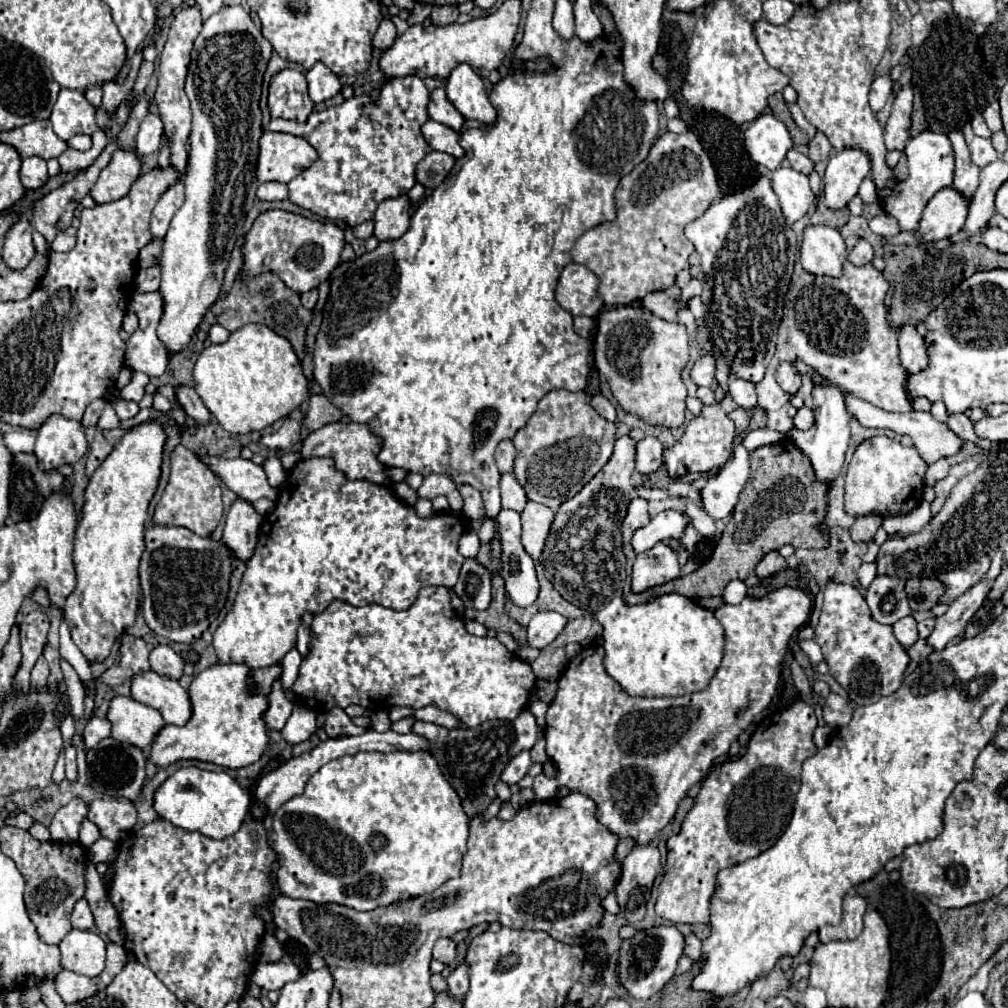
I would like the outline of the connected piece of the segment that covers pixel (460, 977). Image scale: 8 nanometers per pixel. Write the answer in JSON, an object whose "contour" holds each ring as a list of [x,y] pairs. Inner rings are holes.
{"contour":[[[462,961],[446,979],[448,981],[448,993],[454,995],[456,999],[464,999],[466,991],[468,991],[468,963]]]}

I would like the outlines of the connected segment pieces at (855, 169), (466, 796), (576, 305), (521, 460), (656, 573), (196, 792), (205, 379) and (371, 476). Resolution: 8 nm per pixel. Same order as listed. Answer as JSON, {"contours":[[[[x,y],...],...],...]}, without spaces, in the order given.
{"contours":[[[[846,147],[830,157],[824,175],[824,203],[828,209],[846,207],[858,193],[862,179],[870,173],[868,153],[860,147]]],[[[522,711],[512,721],[488,721],[486,725],[474,729],[446,729],[434,723],[416,721],[412,731],[432,741],[432,755],[438,759],[440,769],[444,771],[444,775],[448,775],[448,781],[462,797],[464,811],[468,813],[468,817],[486,811],[488,803],[496,797],[494,783],[500,779],[500,773],[506,763],[520,751],[532,749],[536,739],[542,737],[542,727],[536,723],[530,711]]],[[[570,263],[564,267],[558,287],[556,287],[556,301],[574,317],[586,315],[596,317],[602,309],[602,299],[598,295],[598,277],[584,265]]],[[[562,389],[550,391],[540,399],[536,413],[524,429],[520,429],[512,443],[518,451],[514,461],[514,475],[524,487],[530,501],[544,503],[550,509],[572,499],[608,463],[614,447],[614,423],[600,417],[590,405],[584,391],[568,393]]],[[[656,543],[652,549],[640,553],[632,569],[632,591],[640,593],[648,587],[662,585],[680,575],[680,565],[676,553],[664,545]]],[[[194,765],[176,769],[156,791],[154,811],[184,831],[198,831],[210,839],[224,839],[236,833],[250,811],[250,795],[224,771],[202,771]]],[[[246,325],[230,335],[230,339],[222,345],[206,347],[194,367],[194,389],[210,409],[214,419],[232,435],[246,435],[252,431],[262,431],[270,427],[274,421],[286,417],[290,411],[300,407],[306,399],[310,399],[308,381],[302,375],[302,365],[288,339],[276,335],[266,325]]],[[[338,421],[324,425],[318,431],[312,431],[306,441],[302,443],[302,457],[334,457],[336,467],[348,477],[348,479],[366,479],[370,483],[378,485],[394,485],[394,481],[388,477],[388,467],[378,461],[378,453],[382,447],[382,439],[364,423],[354,421]]]]}

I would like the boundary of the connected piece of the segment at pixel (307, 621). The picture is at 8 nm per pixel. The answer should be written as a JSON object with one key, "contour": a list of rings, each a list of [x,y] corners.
{"contour":[[[306,613],[306,615],[304,615],[304,619],[302,619],[302,625],[298,627],[298,645],[296,645],[296,649],[300,651],[300,655],[302,655],[302,657],[306,657],[306,655],[308,655],[308,647],[310,647],[310,633],[312,633],[310,625],[312,625],[312,615],[310,615],[310,613]]]}

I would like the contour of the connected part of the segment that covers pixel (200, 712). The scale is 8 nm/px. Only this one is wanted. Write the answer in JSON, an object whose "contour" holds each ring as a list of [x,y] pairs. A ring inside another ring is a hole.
{"contour":[[[216,663],[204,669],[196,675],[188,689],[192,719],[184,727],[166,725],[152,743],[150,761],[158,767],[166,767],[182,759],[200,759],[228,769],[240,769],[256,763],[270,741],[264,713],[270,703],[268,695],[272,685],[280,679],[280,675],[280,663],[264,669],[250,669],[246,663]],[[250,685],[256,687],[254,693],[250,691]]]}

